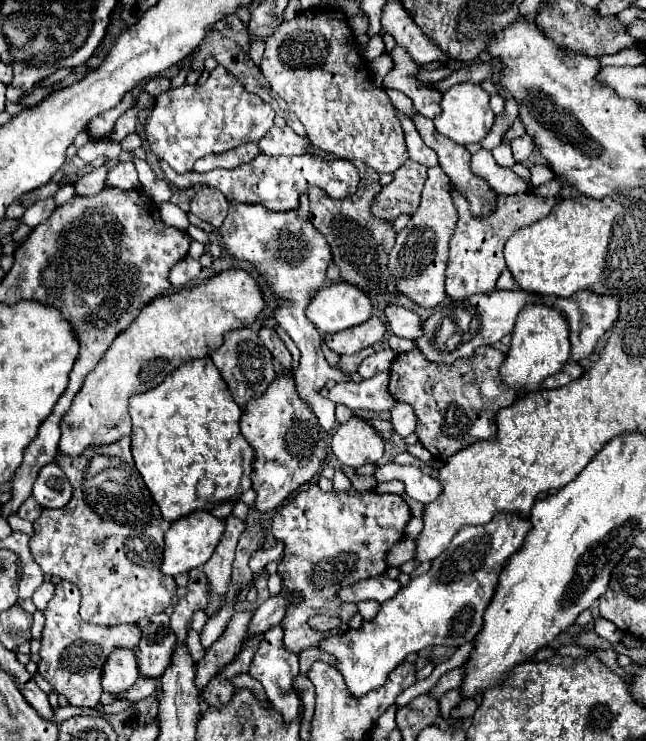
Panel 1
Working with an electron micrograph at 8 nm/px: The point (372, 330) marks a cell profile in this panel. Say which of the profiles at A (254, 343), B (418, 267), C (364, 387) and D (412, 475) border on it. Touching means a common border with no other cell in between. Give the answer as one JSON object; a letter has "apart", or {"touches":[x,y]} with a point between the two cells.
{"A":"apart","B":"apart","C":"apart","D":"apart"}

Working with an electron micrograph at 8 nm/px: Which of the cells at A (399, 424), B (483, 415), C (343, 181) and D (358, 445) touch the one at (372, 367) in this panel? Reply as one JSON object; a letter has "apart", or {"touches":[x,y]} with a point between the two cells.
{"A":"apart","B":{"touches":[393,361]},"C":"apart","D":"apart"}

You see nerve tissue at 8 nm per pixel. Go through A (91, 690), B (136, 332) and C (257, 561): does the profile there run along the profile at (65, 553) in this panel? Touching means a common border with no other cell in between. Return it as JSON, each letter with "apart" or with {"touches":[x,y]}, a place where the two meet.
{"A":{"touches":[81,615]},"B":{"touches":[93,446]},"C":"apart"}

